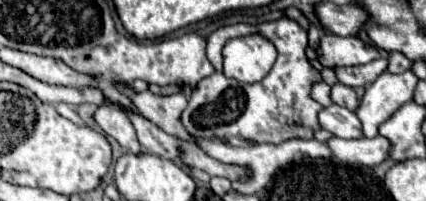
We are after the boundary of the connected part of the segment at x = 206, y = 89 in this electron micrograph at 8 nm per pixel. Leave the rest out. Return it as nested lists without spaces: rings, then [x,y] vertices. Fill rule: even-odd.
[[[283,17],[279,21],[263,25],[245,25],[237,23],[231,27],[219,27],[207,37],[207,57],[215,67],[211,77],[201,79],[193,91],[187,109],[183,111],[183,125],[195,137],[239,137],[257,144],[280,144],[287,139],[311,139],[319,129],[317,113],[321,105],[311,97],[311,87],[321,81],[319,71],[305,57],[307,31],[293,19]],[[243,35],[263,35],[277,49],[277,61],[271,71],[257,83],[239,83],[223,75],[221,67],[221,49],[231,37]]]

